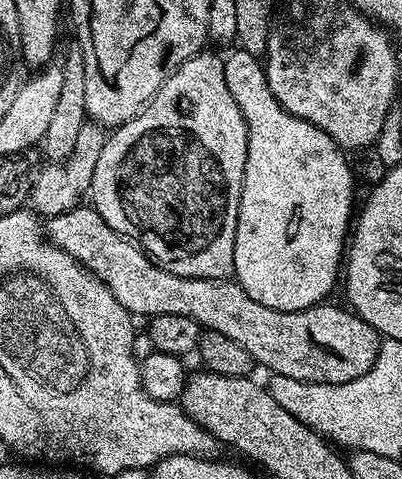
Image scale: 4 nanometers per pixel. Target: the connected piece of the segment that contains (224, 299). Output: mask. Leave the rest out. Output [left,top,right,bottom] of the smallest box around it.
[45,207,381,385]

